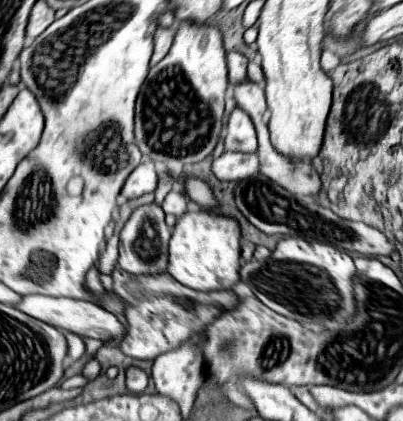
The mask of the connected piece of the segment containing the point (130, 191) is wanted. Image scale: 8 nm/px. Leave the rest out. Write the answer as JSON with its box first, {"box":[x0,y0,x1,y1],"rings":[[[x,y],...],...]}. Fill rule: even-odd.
{"box":[122,161,158,199],"rings":[[[152,161],[148,163],[140,163],[126,179],[124,187],[122,187],[122,195],[126,199],[132,199],[132,197],[138,197],[138,195],[144,195],[148,191],[154,191],[156,189],[156,183],[158,183],[158,175],[156,175],[156,167]]]}

